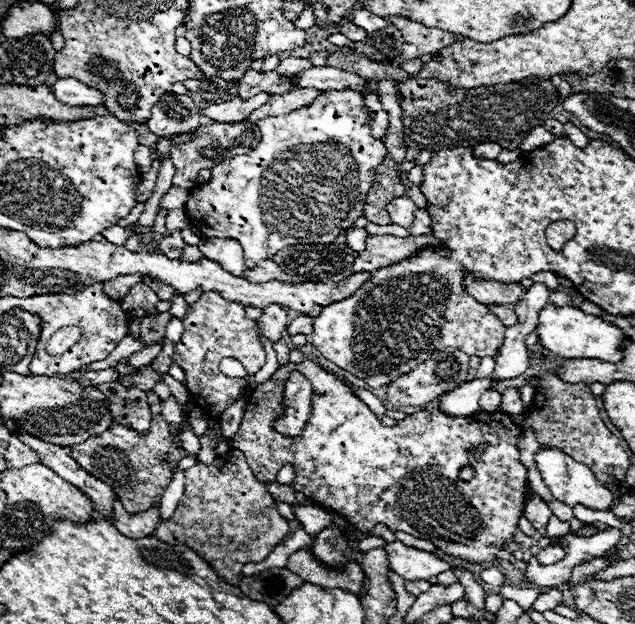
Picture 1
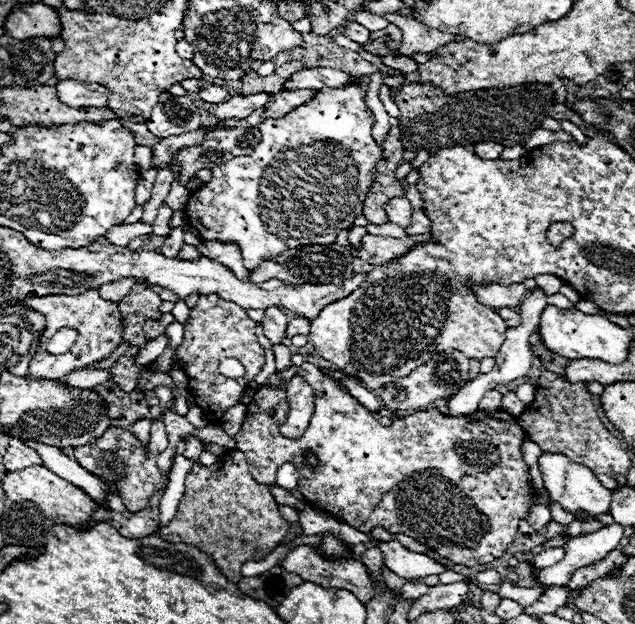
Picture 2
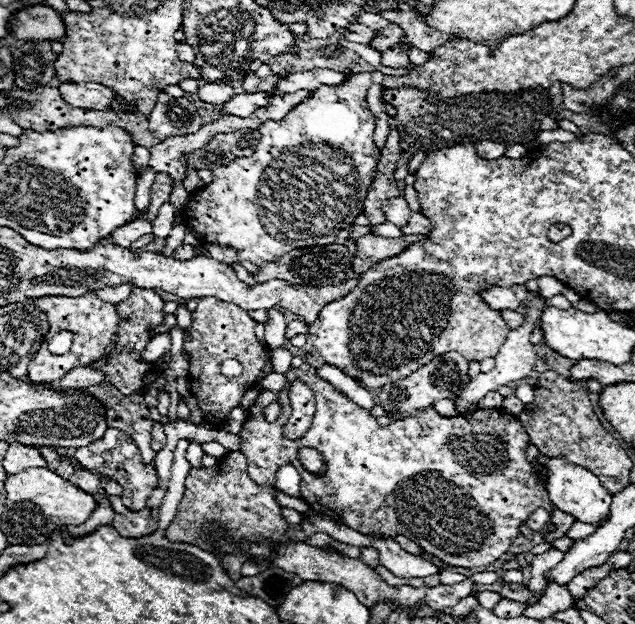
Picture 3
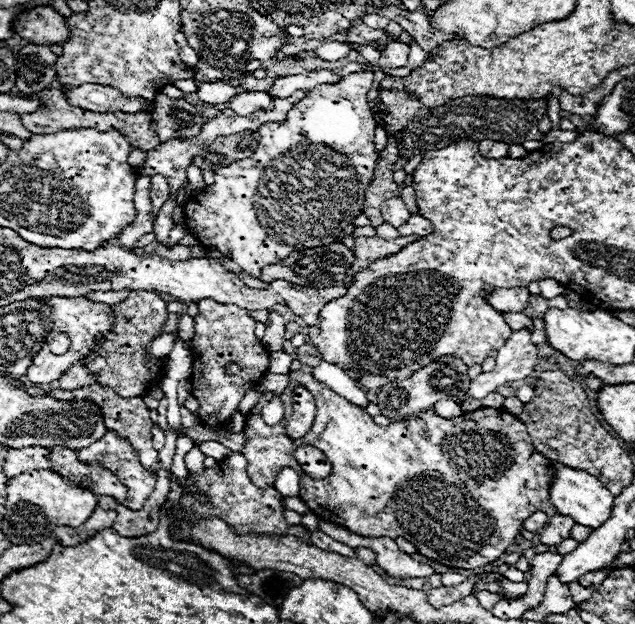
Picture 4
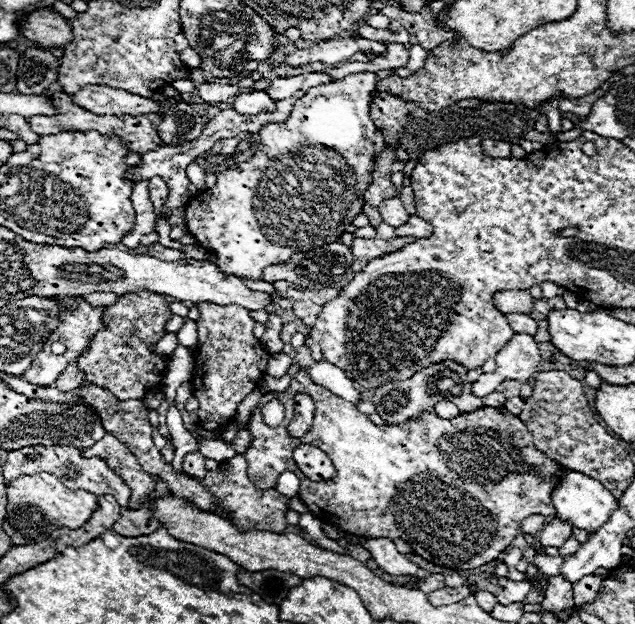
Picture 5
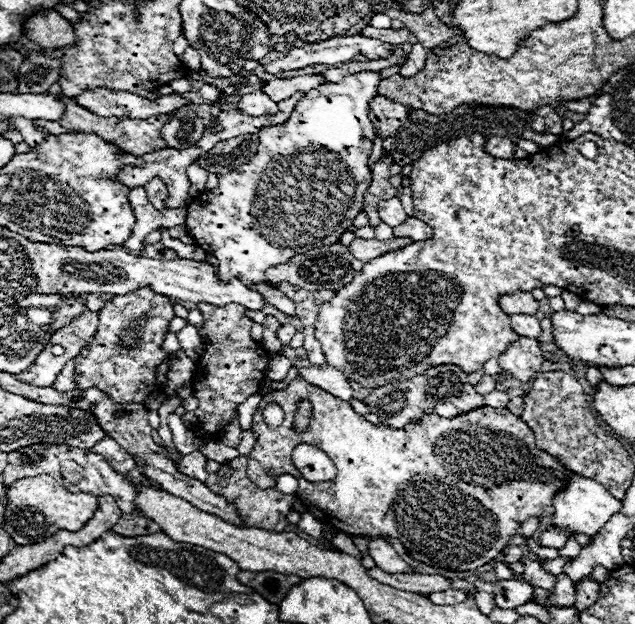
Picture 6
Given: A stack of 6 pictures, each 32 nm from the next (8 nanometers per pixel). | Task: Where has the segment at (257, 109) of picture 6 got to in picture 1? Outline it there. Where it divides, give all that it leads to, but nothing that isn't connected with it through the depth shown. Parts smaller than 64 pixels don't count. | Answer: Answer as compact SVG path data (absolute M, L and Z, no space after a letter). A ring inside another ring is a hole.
M258 94L250 100L240 100L240 98L230 98L226 102L220 102L220 104L210 104L206 108L202 108L204 116L216 120L216 122L238 122L238 120L244 120L250 116L252 110L256 110L258 106L262 106L264 102L268 102L268 96L270 94Z

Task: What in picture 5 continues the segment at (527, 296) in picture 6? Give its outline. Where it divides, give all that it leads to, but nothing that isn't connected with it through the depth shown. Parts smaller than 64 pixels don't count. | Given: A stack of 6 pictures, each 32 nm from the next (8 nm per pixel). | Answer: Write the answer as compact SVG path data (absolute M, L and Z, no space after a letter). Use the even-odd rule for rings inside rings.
M500 290L494 294L494 306L508 314L508 312L530 312L532 310L532 296L528 290Z

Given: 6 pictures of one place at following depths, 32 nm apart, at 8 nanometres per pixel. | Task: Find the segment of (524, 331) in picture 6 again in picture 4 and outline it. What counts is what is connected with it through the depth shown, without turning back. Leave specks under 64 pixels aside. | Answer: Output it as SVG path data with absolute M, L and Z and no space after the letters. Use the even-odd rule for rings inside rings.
M504 312L504 320L508 322L508 326L512 330L520 330L520 328L526 328L526 326L530 326L530 330L532 330L532 320L528 316L520 314L520 312Z

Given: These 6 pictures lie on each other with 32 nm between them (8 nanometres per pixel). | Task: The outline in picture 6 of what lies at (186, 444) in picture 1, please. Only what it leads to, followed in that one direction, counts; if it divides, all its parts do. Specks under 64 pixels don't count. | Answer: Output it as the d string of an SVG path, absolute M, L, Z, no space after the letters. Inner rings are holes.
M196 450L196 452L192 452L192 454L188 454L188 456L182 458L178 470L184 472L186 476L192 476L192 478L196 478L196 480L204 483L206 482L206 478L208 478L204 464L206 464L206 458Z

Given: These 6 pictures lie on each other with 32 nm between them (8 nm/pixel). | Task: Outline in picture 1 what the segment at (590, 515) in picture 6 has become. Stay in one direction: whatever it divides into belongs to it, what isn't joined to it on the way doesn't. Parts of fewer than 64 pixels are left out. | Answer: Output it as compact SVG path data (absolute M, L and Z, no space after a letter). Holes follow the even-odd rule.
M540 446L536 452L536 466L546 482L546 486L550 488L550 492L554 494L556 500L568 504L568 506L576 506L576 504L584 504L592 510L606 510L612 504L612 492L608 488L604 488L596 476L592 474L592 470L580 462L576 462L574 458L568 458L568 454L564 454L562 450L556 448L544 448Z

